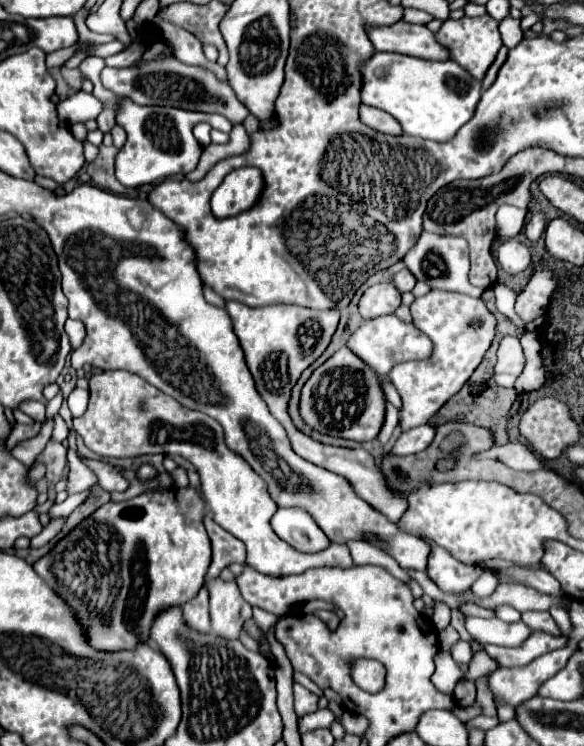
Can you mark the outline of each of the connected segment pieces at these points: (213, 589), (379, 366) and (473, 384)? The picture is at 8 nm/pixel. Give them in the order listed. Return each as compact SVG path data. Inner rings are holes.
M206 581L210 591L210 621L212 633L222 639L238 639L242 623L252 617L252 605L244 601L238 585L234 581Z
M382 315L370 321L364 321L348 339L348 349L358 355L366 365L370 365L378 375L386 375L394 365L410 359L426 359L432 353L430 339L420 333L412 323L400 321L396 315Z
M488 289L482 293L482 301L486 303L486 307L498 317L498 331L496 331L496 337L492 341L492 347L486 351L482 363L476 367L476 371L472 373L470 381L458 391L458 395L454 395L432 419L430 423L434 427L440 427L448 421L466 421L466 423L474 423L478 427L486 427L494 433L494 445L506 445L508 443L508 435L506 435L506 417L508 417L508 411L510 411L510 405L514 403L516 399L516 389L506 389L506 387L500 387L494 383L492 379L492 371L494 371L494 365L496 365L496 351L498 351L498 341L504 337L502 331L520 331L516 325L512 325L512 321L504 315L500 315L496 311L496 305L494 305L494 291Z

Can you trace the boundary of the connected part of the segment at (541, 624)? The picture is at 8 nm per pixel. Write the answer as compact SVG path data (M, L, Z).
M528 611L524 623L534 631L546 631L546 633L552 633L552 635L560 635L558 625L554 623L554 619L550 617L548 611Z

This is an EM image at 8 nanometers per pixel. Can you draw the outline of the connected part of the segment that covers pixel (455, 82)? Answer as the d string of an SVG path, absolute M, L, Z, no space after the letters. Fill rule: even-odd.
M374 53L372 59L362 65L362 77L362 103L390 113L394 119L398 119L404 133L430 141L452 141L458 129L474 115L474 109L482 95L480 81L474 79L456 61L426 61L400 53Z

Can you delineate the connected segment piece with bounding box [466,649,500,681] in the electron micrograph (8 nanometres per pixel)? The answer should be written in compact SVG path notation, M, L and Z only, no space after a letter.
M482 649L482 653L476 653L476 655L472 657L470 667L468 667L468 671L466 671L466 679L476 681L478 677L486 677L486 675L490 675L490 673L496 671L498 667L500 667L498 661L494 661L494 659Z

